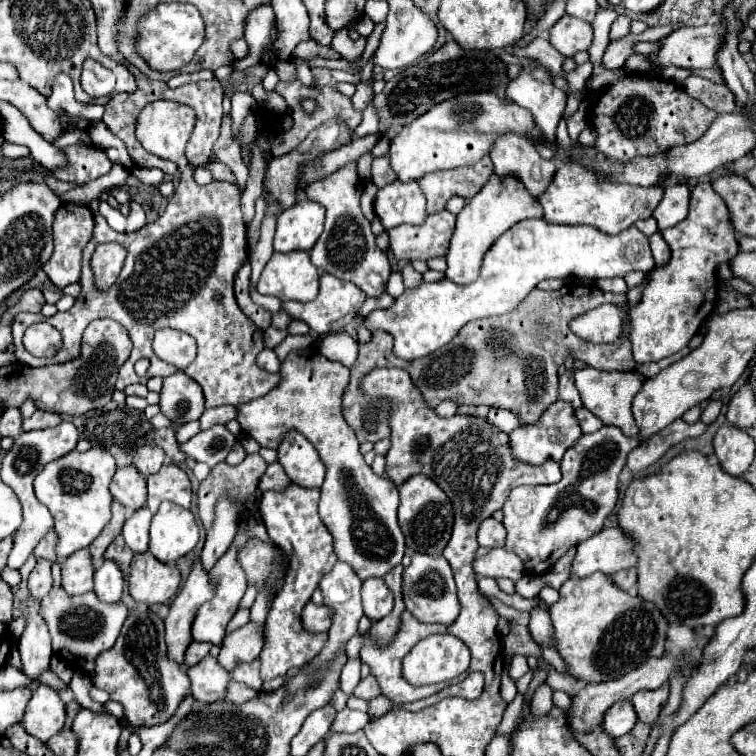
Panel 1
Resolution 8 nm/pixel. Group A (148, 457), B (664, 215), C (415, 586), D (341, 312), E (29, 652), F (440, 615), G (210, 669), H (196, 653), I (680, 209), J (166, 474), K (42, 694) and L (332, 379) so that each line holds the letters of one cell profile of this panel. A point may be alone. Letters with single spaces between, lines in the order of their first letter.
A
B I
C F
D
E
G
H
J
K
L

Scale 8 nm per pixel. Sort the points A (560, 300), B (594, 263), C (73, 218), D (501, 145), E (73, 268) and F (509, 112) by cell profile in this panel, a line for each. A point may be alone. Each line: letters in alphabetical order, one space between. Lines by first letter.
A
B
C E
D
F

